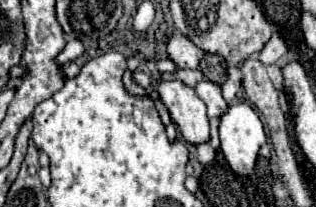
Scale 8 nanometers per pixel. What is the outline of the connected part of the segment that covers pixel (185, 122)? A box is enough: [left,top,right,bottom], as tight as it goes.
[159,79,209,145]

